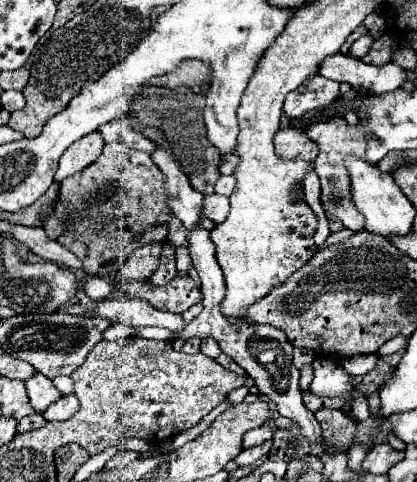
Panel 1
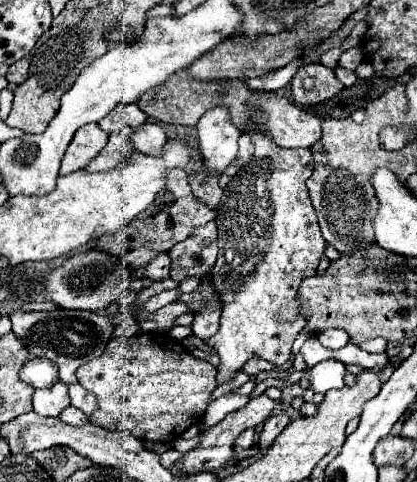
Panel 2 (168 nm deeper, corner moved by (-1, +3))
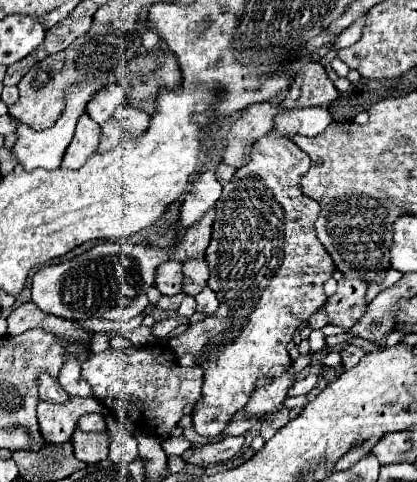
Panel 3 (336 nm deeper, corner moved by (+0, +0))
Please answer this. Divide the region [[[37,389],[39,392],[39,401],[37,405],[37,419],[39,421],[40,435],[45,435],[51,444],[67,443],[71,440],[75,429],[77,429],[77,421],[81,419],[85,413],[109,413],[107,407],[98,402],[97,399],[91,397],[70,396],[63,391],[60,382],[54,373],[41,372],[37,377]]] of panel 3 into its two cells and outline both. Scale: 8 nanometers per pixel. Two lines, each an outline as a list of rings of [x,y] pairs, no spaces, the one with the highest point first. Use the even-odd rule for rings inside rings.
[[[41,372],[37,377],[37,389],[39,399],[47,401],[47,403],[62,403],[70,397],[66,391],[63,391],[60,382],[57,380],[54,373]]]
[[[70,396],[62,403],[39,401],[37,419],[40,435],[45,435],[51,444],[67,443],[71,440],[77,421],[85,413],[109,413],[107,407],[91,397]]]

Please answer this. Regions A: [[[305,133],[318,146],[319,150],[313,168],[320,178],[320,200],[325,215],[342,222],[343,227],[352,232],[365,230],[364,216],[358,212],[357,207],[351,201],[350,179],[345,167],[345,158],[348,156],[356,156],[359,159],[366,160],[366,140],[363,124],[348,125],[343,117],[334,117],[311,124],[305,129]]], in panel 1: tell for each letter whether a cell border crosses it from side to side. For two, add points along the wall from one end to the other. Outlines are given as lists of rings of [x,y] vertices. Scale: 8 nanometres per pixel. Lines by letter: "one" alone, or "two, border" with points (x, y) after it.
A: one

